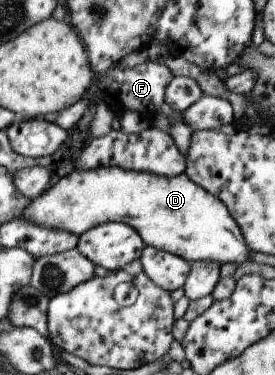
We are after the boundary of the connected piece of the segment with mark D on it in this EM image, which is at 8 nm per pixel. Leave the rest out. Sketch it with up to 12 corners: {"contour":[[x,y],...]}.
{"contour":[[72,170],[19,218],[77,236],[122,222],[188,263],[251,252],[189,180]]}

